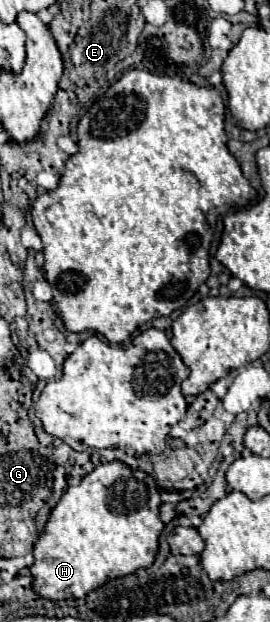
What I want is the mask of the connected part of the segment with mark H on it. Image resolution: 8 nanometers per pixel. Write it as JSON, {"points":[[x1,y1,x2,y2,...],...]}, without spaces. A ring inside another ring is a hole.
{"points":[[120,461,100,463,100,465,94,467,94,471,88,473,78,485,70,485,70,487,66,489,66,493,62,495,62,499,58,501,58,505,52,509,50,519,48,519,48,523,46,523,46,529,44,529,44,533,40,535,40,539,36,541,36,545,34,545,34,557,36,557,36,563,32,565,34,591,40,593,42,597,54,599,54,601,58,601,58,599,78,599,78,597,86,597,92,589,102,587,102,585,104,585,106,581,110,581,110,579,124,577,124,575,136,573,138,569,150,567,150,565,154,563,156,553,158,553,158,537,160,537,162,531,164,531,164,523,162,523,158,511,150,509,150,505,148,505,148,499,150,499,150,493,152,493,152,491,154,491,154,477,152,477,152,475,148,475,148,473,144,473,144,471,140,471,140,469,132,471,128,465,124,465,124,463,120,463]]}

